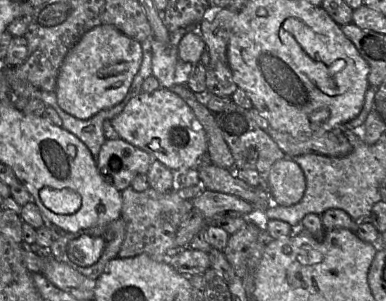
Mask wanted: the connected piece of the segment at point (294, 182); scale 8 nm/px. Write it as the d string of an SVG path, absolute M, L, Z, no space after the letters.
M291 158L277 160L263 177L274 205L292 206L302 199L306 189L305 175Z

